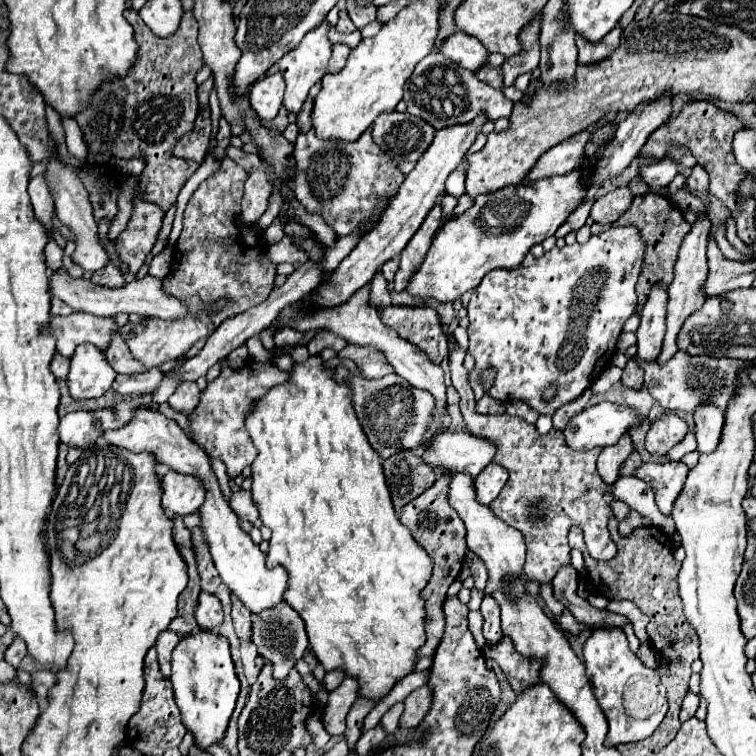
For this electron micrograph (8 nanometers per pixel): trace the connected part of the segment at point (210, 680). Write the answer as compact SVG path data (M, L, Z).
M198 632L190 634L172 652L172 688L174 698L182 714L182 722L188 732L194 734L194 744L208 750L212 744L224 738L228 720L234 712L240 682L234 672L234 664L228 650L228 640L218 634Z

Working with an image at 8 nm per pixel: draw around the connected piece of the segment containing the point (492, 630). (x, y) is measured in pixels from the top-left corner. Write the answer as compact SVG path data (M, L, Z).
M490 594L484 596L480 612L484 616L484 638L486 638L486 644L490 648L494 648L502 640L504 634L500 630L500 608L496 606L496 600Z

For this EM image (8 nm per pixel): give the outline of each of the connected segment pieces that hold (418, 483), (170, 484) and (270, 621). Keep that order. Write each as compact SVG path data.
M400 450L392 454L392 458L386 458L382 466L396 512L418 498L436 480L434 468L422 460L418 450Z
M174 470L166 472L160 478L160 488L162 488L162 506L164 510L172 514L192 514L198 512L200 502L204 502L204 486L200 486L200 480L178 474Z
M280 602L274 608L266 608L254 618L256 620L252 622L252 642L258 646L258 654L262 656L262 660L272 664L272 676L276 680L284 680L308 648L304 620L286 602Z

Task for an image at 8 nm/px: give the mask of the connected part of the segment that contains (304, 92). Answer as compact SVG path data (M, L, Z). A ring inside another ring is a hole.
M322 22L316 30L308 32L302 42L296 46L296 50L288 52L288 56L284 56L278 66L280 66L280 74L286 82L286 94L284 94L284 108L288 112L294 112L298 114L302 110L302 104L304 100L308 98L308 92L310 88L322 80L326 76L326 68L328 68L328 60L330 60L330 52L332 52L332 44L328 42L326 38L326 32L328 32L328 22Z

